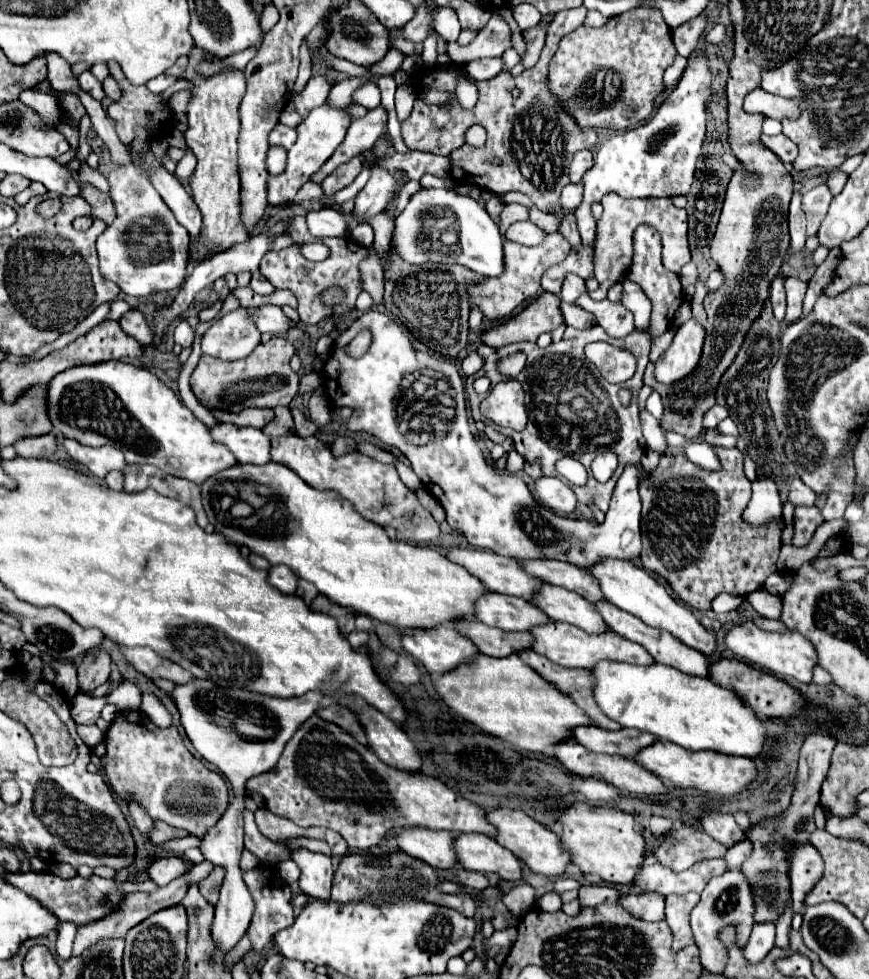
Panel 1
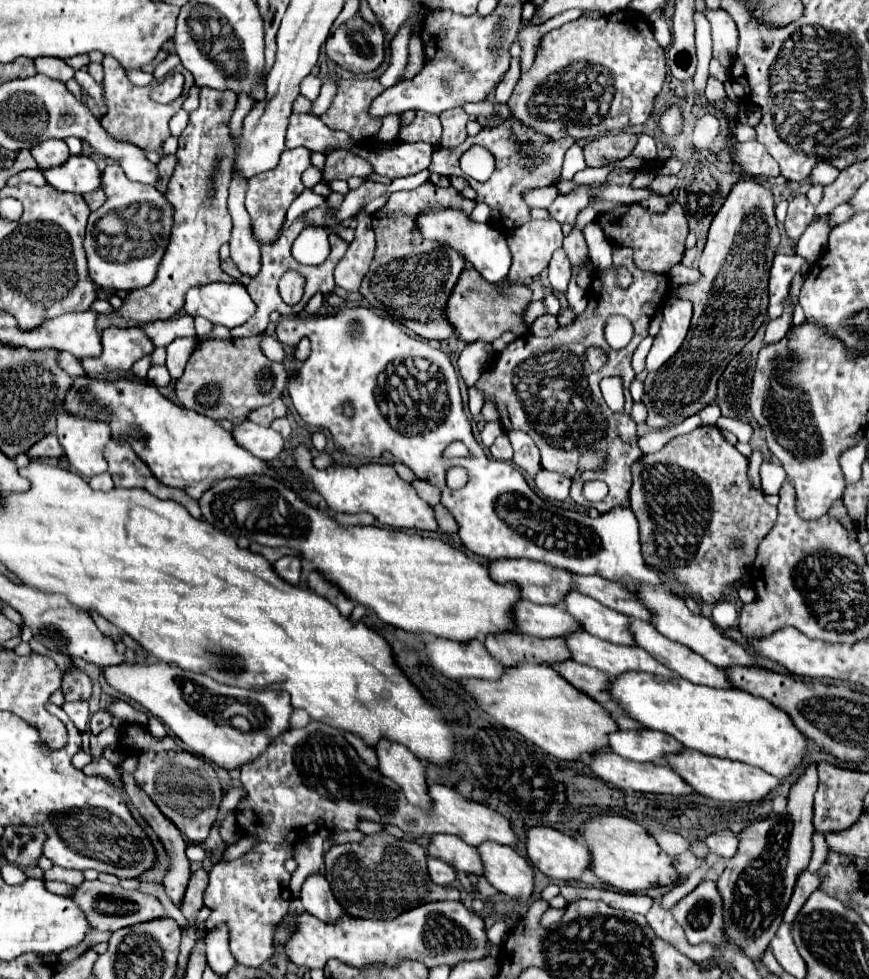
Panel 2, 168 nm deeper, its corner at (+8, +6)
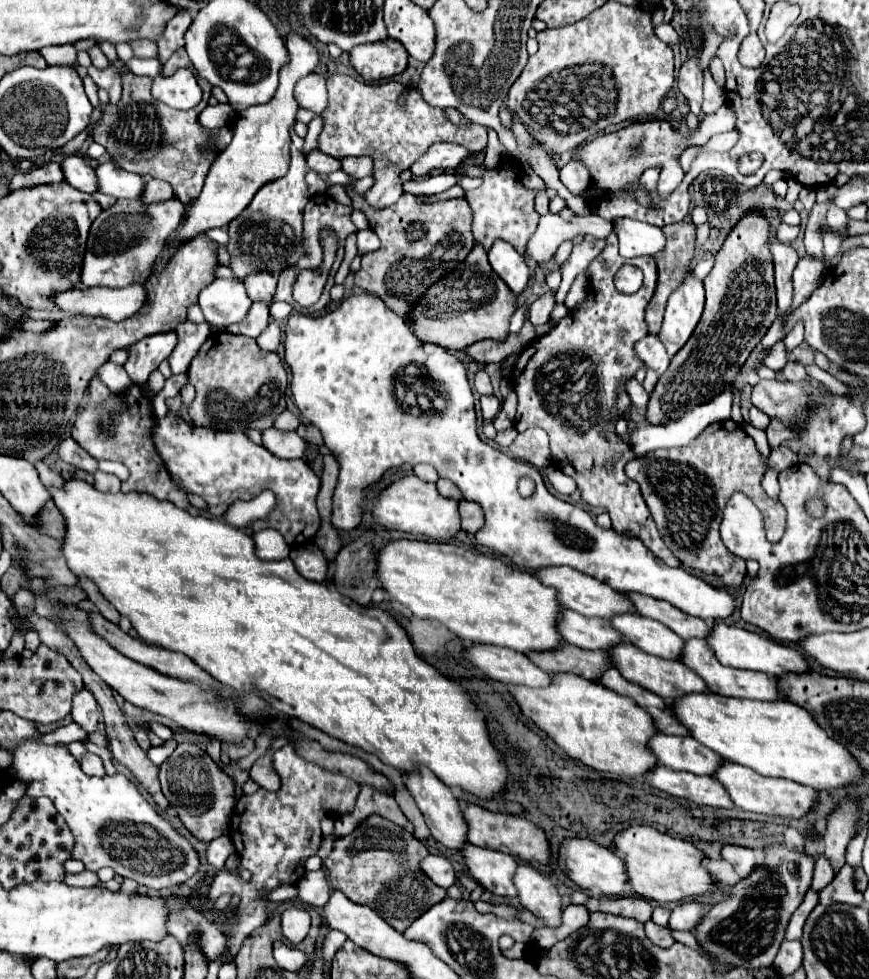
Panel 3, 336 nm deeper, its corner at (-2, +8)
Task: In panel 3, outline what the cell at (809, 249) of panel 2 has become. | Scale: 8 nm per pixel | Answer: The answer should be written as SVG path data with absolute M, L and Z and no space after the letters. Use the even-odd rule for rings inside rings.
M809 255L799 259L799 263L795 267L795 273L793 273L793 279L795 279L795 305L791 307L791 311L795 307L799 307L803 301L809 299L811 291L815 287L819 287L825 271L827 271L827 267L825 267L823 261L817 261Z

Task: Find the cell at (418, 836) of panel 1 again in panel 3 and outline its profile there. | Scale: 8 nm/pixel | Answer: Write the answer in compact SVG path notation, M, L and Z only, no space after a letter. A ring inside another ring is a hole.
M467 843L463 847L463 859L473 879L487 891L501 895L501 897L517 895L513 881L511 881L515 867L517 867L515 857L493 851L493 849L479 849Z

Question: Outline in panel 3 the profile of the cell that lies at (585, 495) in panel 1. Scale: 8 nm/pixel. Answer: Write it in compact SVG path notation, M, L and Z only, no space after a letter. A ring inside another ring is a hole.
M611 233L607 237L605 251L591 261L587 269L591 285L585 303L577 311L563 317L557 327L537 337L537 341L529 343L521 351L511 371L513 391L517 393L515 429L545 429L549 435L553 465L577 481L581 499L593 507L603 507L609 513L615 531L643 539L655 557L671 567L679 567L679 561L665 547L655 521L647 511L639 485L623 471L625 463L633 461L637 455L615 431L615 423L623 419L625 411L631 407L625 385L641 367L645 367L633 345L649 335L645 307L651 301L657 285L657 267L653 257L635 259L637 267L641 267L645 275L643 287L635 295L621 295L613 285L613 275L621 265L629 263L629 259L619 255L617 235ZM621 331L623 337L619 335ZM617 387L621 387L619 393ZM613 409L617 409L617 417L613 417ZM607 455L615 457L615 471L611 475L603 469Z

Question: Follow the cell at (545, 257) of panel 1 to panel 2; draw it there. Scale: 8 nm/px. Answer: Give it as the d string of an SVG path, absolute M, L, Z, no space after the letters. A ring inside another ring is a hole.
M553 219L529 221L507 235L507 245L513 255L509 281L537 277L551 261L555 249L563 243L561 223Z

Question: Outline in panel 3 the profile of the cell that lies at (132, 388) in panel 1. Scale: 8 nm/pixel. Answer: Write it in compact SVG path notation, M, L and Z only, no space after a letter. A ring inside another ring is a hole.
M173 413L157 419L157 425L153 427L153 443L167 471L177 477L189 493L201 495L215 517L221 517L235 499L249 499L263 489L273 489L279 505L271 513L269 521L257 523L255 531L273 527L289 545L301 545L301 535L311 539L317 533L321 523L315 505L319 477L303 459L279 459L263 445L253 443L243 431L215 431L209 427L197 427Z

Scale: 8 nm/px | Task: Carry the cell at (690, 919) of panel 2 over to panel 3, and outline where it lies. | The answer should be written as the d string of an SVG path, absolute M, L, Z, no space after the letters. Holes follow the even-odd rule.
M685 901L679 903L669 919L669 927L671 929L679 929L679 931L693 931L699 921L705 917L709 905L699 903L699 901Z

